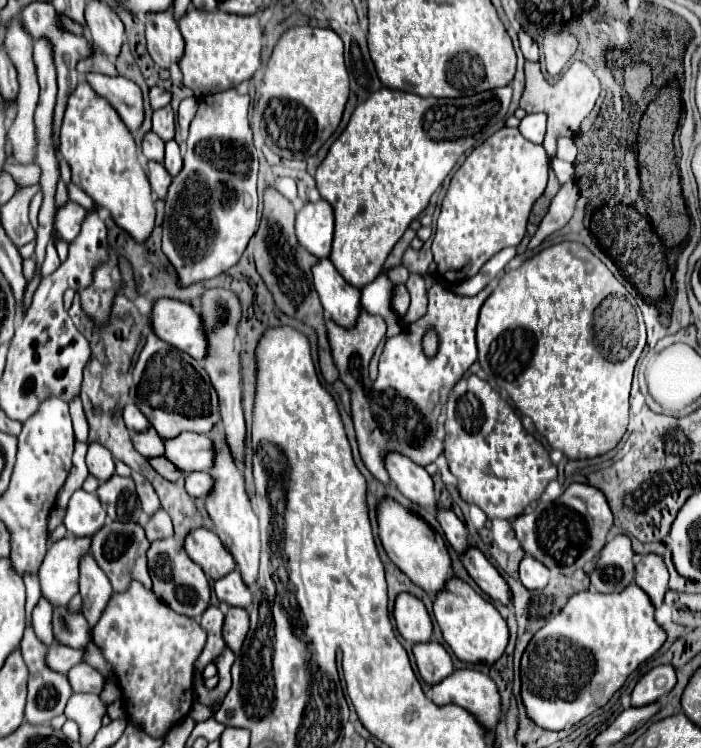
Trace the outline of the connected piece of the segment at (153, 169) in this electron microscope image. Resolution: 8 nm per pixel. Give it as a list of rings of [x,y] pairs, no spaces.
[[[148,162],[148,182],[152,190],[158,194],[158,198],[162,200],[166,196],[168,184],[172,182],[172,176],[166,172],[166,168],[160,162]]]

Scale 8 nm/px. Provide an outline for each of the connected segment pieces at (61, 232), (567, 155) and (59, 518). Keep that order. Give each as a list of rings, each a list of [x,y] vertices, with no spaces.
[[[66,202],[64,206],[60,206],[56,212],[56,220],[54,220],[54,238],[72,242],[80,232],[84,214],[86,210],[76,202]]]
[[[560,138],[560,140],[556,142],[556,146],[558,146],[556,158],[574,162],[574,158],[576,158],[576,144],[574,144],[574,138]]]
[[[54,507],[51,510],[48,518],[48,529],[50,533],[63,523],[64,516],[65,510],[60,507]]]

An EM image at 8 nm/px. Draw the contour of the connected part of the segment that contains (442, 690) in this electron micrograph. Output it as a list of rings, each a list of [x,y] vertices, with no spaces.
[[[454,670],[434,688],[432,702],[436,706],[458,704],[466,708],[484,730],[494,732],[498,726],[498,714],[502,708],[500,692],[494,680],[478,670]]]

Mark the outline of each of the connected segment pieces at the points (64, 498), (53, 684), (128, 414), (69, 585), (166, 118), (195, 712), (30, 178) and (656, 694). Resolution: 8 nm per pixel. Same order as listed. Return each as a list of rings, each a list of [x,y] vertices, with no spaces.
[[[76,442],[76,450],[74,450],[74,466],[72,466],[72,470],[70,470],[70,474],[68,474],[68,478],[66,478],[66,482],[64,482],[62,490],[60,490],[60,494],[58,494],[58,500],[56,500],[56,504],[62,506],[62,508],[66,508],[70,496],[72,496],[78,488],[82,488],[82,482],[84,482],[86,476],[88,476],[88,468],[86,468],[86,464],[84,464],[86,448],[88,448],[88,444]]]
[[[26,626],[24,630],[24,638],[20,642],[20,648],[22,648],[22,656],[24,656],[24,662],[28,664],[30,668],[30,678],[28,678],[28,704],[26,704],[26,720],[30,724],[48,724],[54,716],[60,716],[64,712],[64,706],[68,702],[68,698],[72,696],[72,688],[70,688],[70,682],[68,682],[68,676],[66,674],[60,674],[60,672],[54,672],[46,666],[46,652],[48,652],[48,646],[44,646],[38,636],[34,634],[34,628],[32,626]]]
[[[126,404],[122,410],[122,418],[124,418],[124,424],[130,432],[142,432],[150,426],[146,416],[136,408],[136,404]]]
[[[66,536],[52,544],[46,552],[38,576],[42,594],[52,602],[52,606],[68,604],[74,594],[78,594],[78,566],[82,556],[90,552],[92,538]]]
[[[170,106],[154,110],[154,114],[152,114],[152,130],[164,142],[168,142],[168,140],[174,138],[174,128],[176,128],[176,124],[174,124],[174,112],[172,112]]]
[[[196,702],[190,710],[190,716],[194,718],[194,722],[204,722],[204,720],[212,718],[212,714],[214,714],[214,708],[210,708],[206,704],[200,704],[200,702]]]
[[[5,163],[3,172],[8,172],[19,187],[27,187],[38,183],[40,178],[40,167],[36,164],[23,166]]]
[[[660,664],[646,672],[634,692],[632,692],[632,706],[644,706],[660,700],[666,692],[670,692],[676,684],[676,670],[672,664]]]

